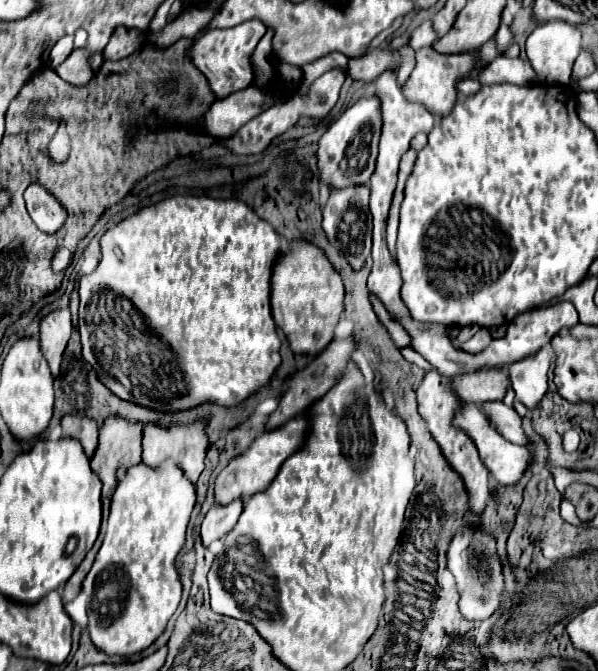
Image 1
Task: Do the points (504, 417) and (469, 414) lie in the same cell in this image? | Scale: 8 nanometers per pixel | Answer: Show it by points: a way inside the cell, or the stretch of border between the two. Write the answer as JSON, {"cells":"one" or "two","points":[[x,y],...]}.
{"cells":"two","points":[[479,405],[483,414],[493,422],[497,432],[505,440],[526,447]]}

